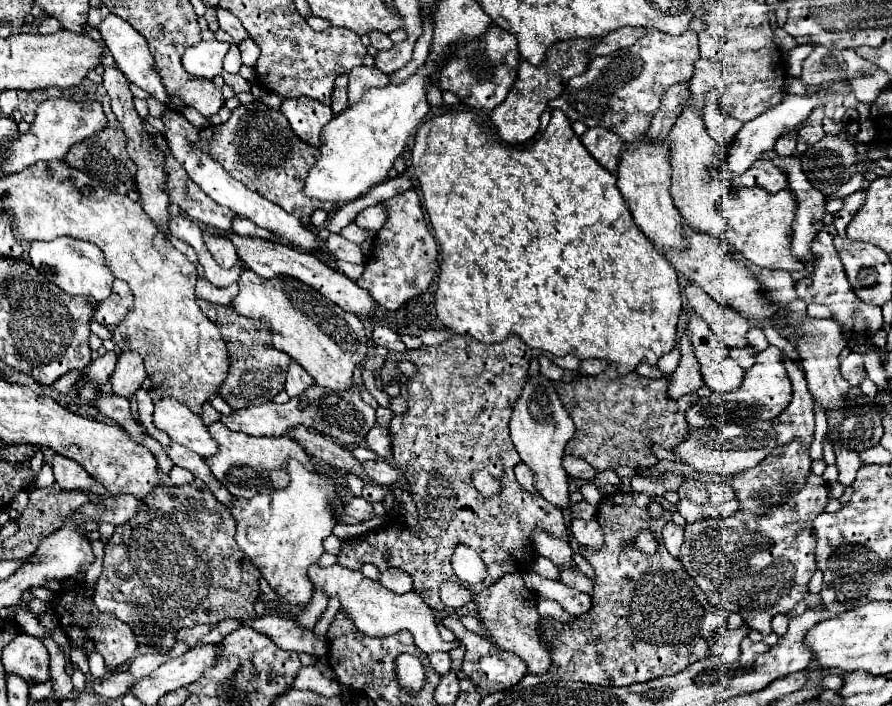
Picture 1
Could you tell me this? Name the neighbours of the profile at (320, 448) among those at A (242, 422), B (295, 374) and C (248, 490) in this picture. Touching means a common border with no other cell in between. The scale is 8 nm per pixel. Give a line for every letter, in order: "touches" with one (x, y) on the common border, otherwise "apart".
A: touches (316, 431)
B: apart
C: touches (301, 445)

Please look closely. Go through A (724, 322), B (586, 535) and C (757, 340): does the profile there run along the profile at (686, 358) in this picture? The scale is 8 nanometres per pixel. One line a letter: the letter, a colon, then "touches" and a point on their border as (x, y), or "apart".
A: apart
B: apart
C: apart

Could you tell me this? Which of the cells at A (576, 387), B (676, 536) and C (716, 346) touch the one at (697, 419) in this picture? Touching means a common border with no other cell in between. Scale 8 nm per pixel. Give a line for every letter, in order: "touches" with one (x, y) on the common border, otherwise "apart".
A: touches (686, 413)
B: apart
C: touches (733, 390)

